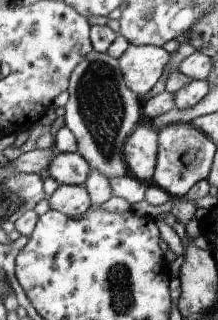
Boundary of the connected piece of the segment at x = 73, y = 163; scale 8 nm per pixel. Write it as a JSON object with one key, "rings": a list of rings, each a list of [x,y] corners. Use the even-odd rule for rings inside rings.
{"rings":[[[77,151],[58,152],[58,155],[55,155],[52,159],[45,176],[56,179],[59,185],[85,186],[91,177],[91,172],[91,164]]]}

